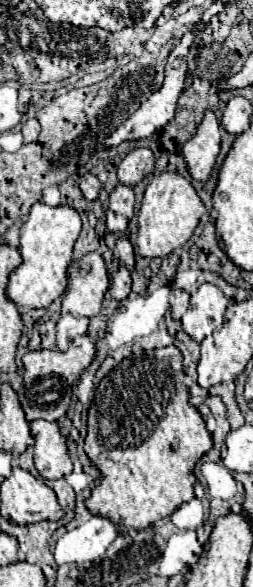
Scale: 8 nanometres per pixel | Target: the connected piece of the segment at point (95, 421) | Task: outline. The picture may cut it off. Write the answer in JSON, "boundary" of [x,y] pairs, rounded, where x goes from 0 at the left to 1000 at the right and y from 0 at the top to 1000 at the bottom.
{"boundary":[[[672,586],[672,589],[648,589],[648,593],[617,593],[617,596],[553,596],[522,606],[506,606],[490,617],[474,617],[435,637],[419,637],[403,644],[403,651],[387,654],[387,664],[379,664],[379,675],[372,675],[372,685],[356,688],[356,698],[348,698],[348,743],[340,743],[340,773],[348,780],[364,784],[364,790],[403,804],[403,821],[364,835],[356,848],[340,852],[340,862],[356,872],[372,876],[395,876],[395,879],[419,879],[435,882],[466,899],[474,906],[498,906],[514,899],[538,899],[538,903],[561,903],[561,899],[585,899],[601,896],[609,889],[672,879],[711,859],[759,852],[767,845],[767,825],[775,825],[775,811],[767,811],[767,794],[775,787],[838,763],[838,743],[830,736],[814,733],[814,719],[806,712],[791,709],[791,702],[751,688],[751,668],[727,654],[727,627],[719,627],[719,600]]]}

